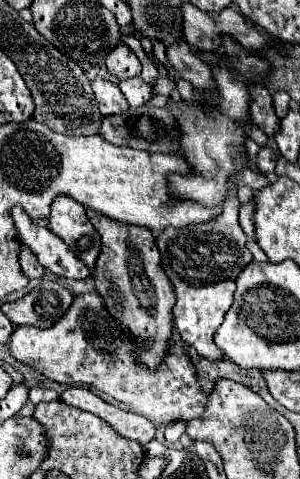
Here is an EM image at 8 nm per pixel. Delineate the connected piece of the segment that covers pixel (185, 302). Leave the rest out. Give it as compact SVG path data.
M231 187L224 199L222 217L218 217L212 223L198 223L180 229L166 227L156 239L156 245L162 255L162 267L176 293L176 305L172 309L174 325L180 337L188 345L192 345L200 357L210 361L224 357L224 353L214 345L212 337L216 329L222 325L224 315L232 305L236 277L252 261L252 253L246 249L248 237L244 235L238 223L238 209L240 201L237 189Z

